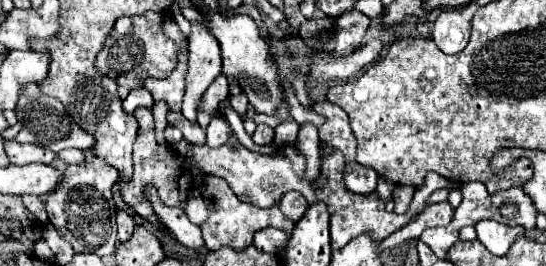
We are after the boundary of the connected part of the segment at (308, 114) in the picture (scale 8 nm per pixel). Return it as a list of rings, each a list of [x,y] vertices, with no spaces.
[[[285,81],[285,93],[287,93],[287,101],[289,101],[289,107],[291,107],[291,117],[301,125],[301,123],[305,123],[305,121],[309,121],[309,123],[313,123],[313,125],[323,125],[323,115],[317,115],[315,111],[307,111],[307,109],[303,109],[301,105],[299,105],[299,101],[297,101],[297,97],[295,97],[295,93],[293,93],[293,89],[291,89],[291,83],[287,83]]]

